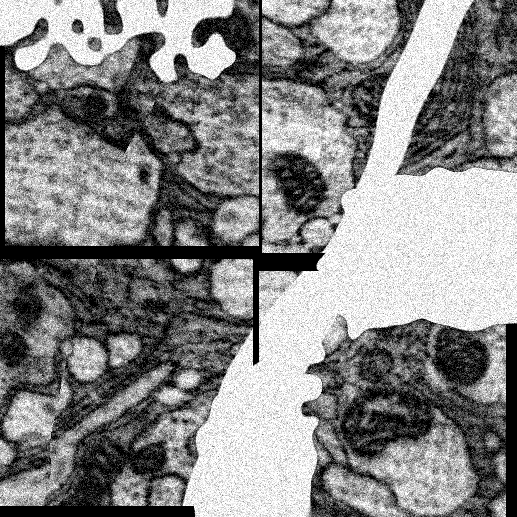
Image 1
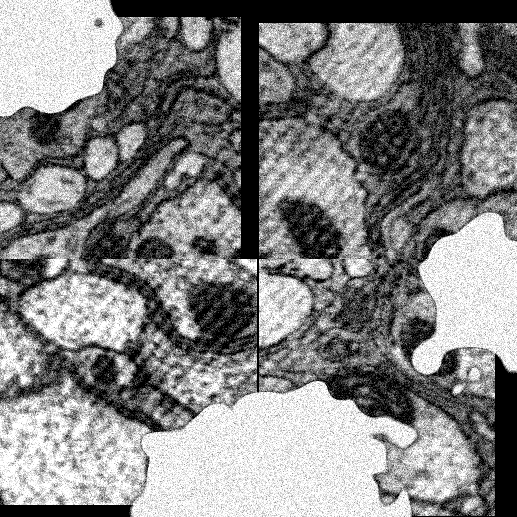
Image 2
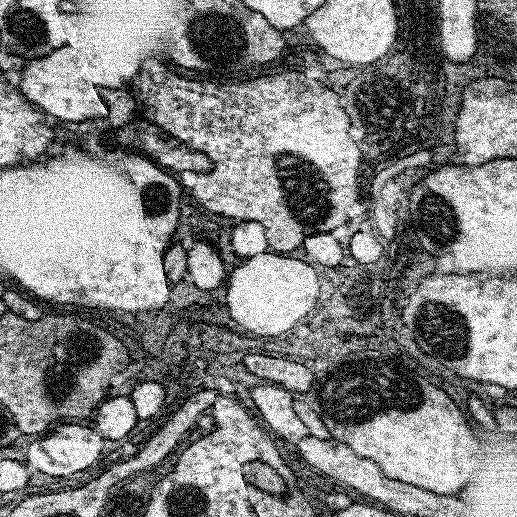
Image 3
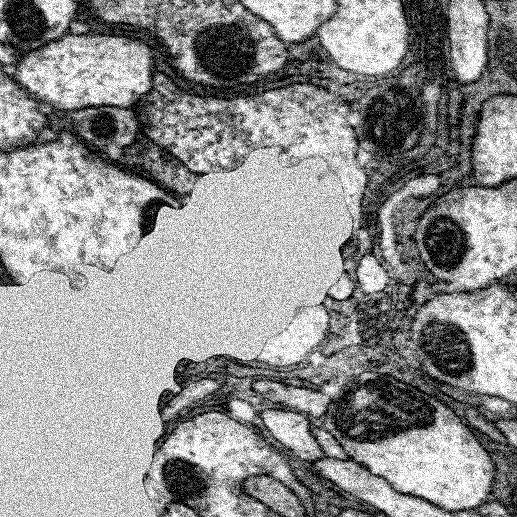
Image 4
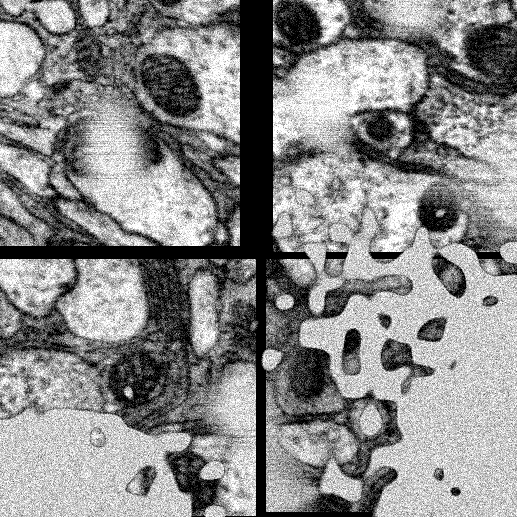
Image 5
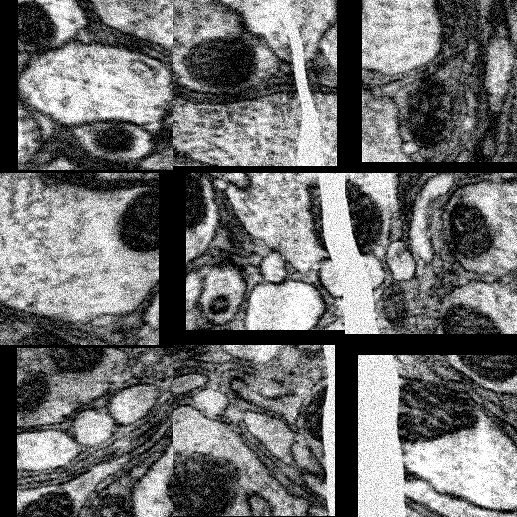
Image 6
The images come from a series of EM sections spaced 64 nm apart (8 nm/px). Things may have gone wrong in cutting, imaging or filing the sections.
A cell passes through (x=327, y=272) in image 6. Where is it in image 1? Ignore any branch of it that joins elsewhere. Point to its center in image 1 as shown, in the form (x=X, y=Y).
(x=317, y=230)

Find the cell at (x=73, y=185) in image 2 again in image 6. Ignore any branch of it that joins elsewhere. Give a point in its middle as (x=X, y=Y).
(x=35, y=451)

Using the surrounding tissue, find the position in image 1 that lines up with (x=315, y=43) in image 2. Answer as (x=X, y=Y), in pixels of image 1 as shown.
(x=320, y=12)

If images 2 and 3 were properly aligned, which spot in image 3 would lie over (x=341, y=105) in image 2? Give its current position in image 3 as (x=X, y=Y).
(x=334, y=60)

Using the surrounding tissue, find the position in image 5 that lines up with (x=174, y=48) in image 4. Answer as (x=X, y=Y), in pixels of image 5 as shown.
(x=446, y=47)

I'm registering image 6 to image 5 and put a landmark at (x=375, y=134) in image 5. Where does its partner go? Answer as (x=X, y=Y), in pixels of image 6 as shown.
(x=102, y=141)

